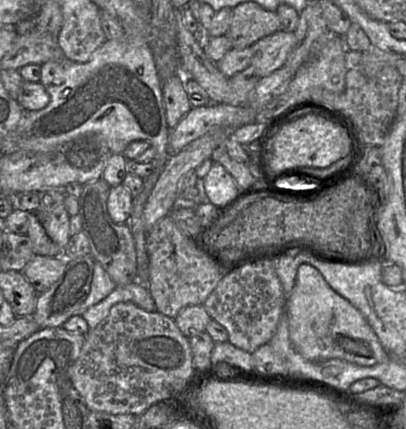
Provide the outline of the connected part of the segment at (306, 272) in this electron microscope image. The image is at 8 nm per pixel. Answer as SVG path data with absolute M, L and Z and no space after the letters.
M310 264L298 267L295 285L286 296L284 314L288 319L292 346L308 361L341 359L359 366L373 366L390 358L362 313L332 290L320 272Z

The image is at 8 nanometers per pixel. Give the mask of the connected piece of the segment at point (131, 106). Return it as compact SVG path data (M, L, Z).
M124 33L122 39L105 40L87 62L77 63L69 59L48 61L41 66L39 81L49 94L50 100L40 110L24 110L17 128L2 142L1 155L16 151L50 154L61 145L83 135L103 138L112 153L122 154L126 146L135 140L149 142L156 151L155 168L168 156L168 135L161 80L158 76L153 53L148 43L134 43Z

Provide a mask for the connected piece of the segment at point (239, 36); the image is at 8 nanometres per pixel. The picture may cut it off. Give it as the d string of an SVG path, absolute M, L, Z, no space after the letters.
M248 1L233 8L230 27L225 35L230 39L232 49L242 49L280 29L281 21L276 11Z

